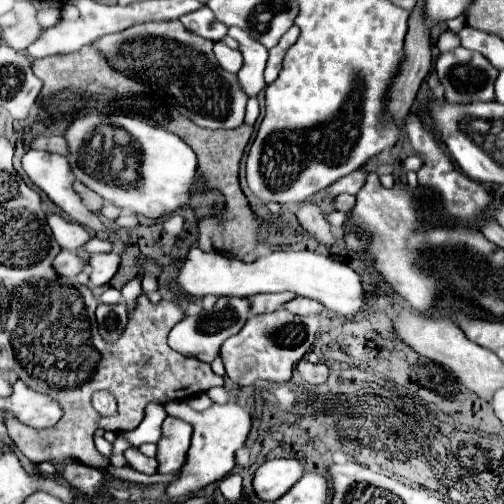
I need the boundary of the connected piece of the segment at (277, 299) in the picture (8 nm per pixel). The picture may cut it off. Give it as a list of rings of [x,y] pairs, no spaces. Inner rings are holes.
[[[255,294],[249,298],[251,304],[251,314],[263,314],[263,312],[273,312],[279,306],[283,306],[287,300],[291,300],[295,294]]]

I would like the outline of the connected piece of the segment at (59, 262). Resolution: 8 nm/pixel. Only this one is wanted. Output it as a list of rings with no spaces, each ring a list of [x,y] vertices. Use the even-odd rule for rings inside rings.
[[[61,250],[61,254],[55,258],[53,266],[55,266],[55,272],[57,272],[59,276],[71,278],[71,276],[77,276],[77,274],[83,270],[85,260],[83,260],[83,258],[79,258],[75,252]]]

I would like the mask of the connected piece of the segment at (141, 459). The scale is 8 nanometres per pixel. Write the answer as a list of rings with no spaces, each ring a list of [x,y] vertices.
[[[125,450],[125,460],[137,472],[145,472],[145,474],[155,474],[157,472],[157,460],[143,456],[139,450]]]

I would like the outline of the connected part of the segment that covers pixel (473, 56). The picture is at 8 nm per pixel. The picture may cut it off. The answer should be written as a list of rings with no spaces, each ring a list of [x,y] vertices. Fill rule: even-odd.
[[[457,46],[455,50],[441,52],[435,64],[435,70],[439,74],[439,80],[445,88],[445,98],[451,102],[489,102],[495,100],[493,82],[499,74],[499,70],[479,52],[467,50],[463,46]]]

